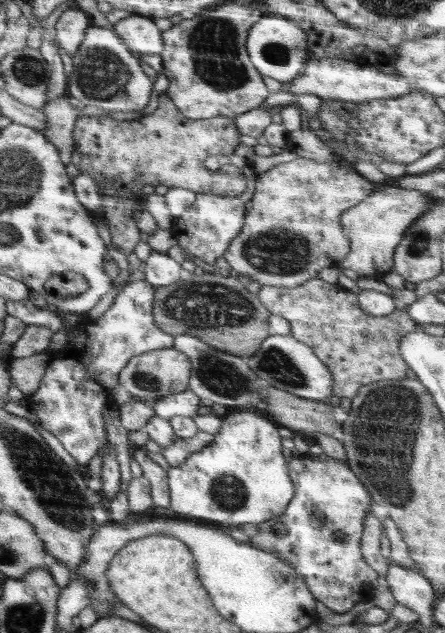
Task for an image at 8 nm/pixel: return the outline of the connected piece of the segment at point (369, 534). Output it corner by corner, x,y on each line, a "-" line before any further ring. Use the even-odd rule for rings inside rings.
370,508
366,520
364,520
364,530
361,536
361,553
363,559
379,574
385,576
390,562
382,557
380,553
380,536
382,536
383,526
374,514
374,509

